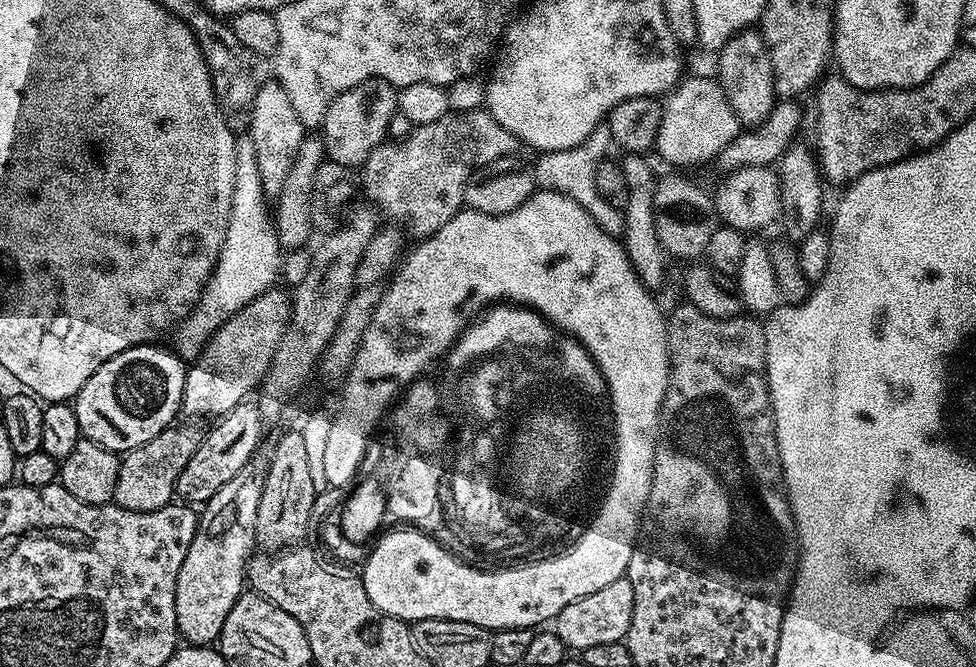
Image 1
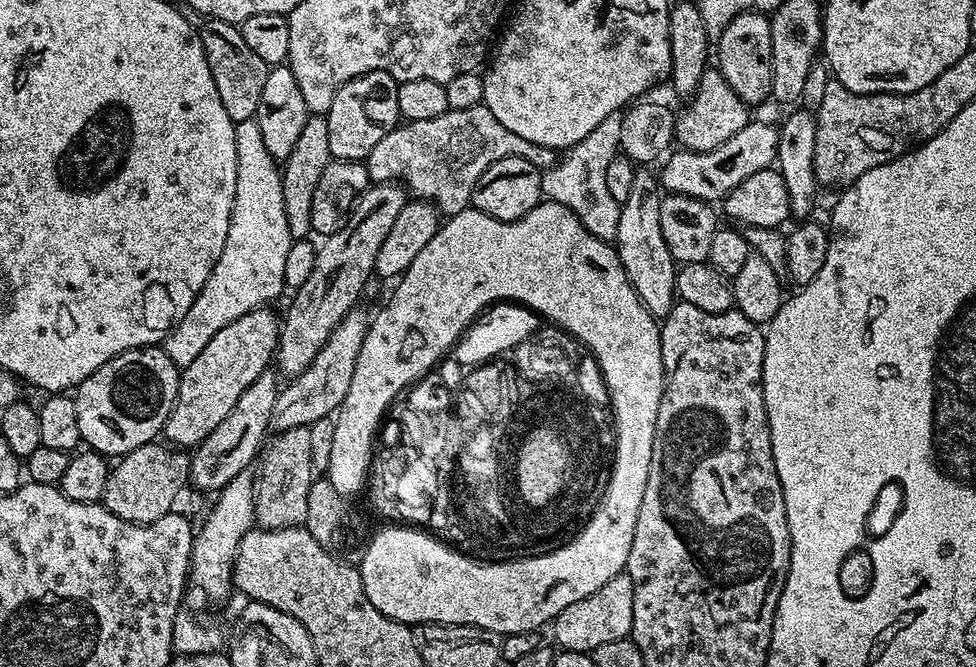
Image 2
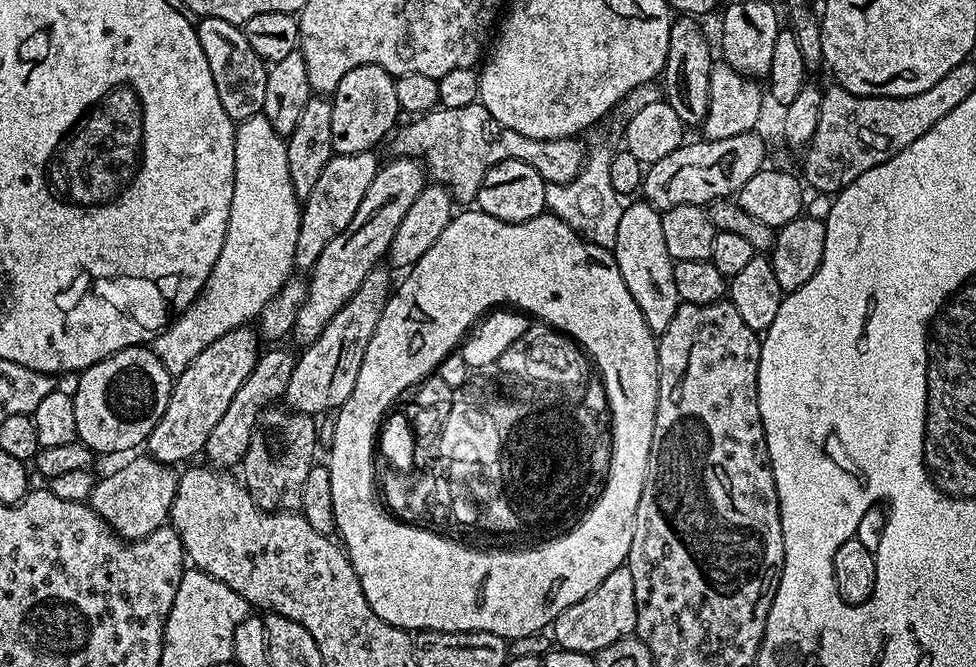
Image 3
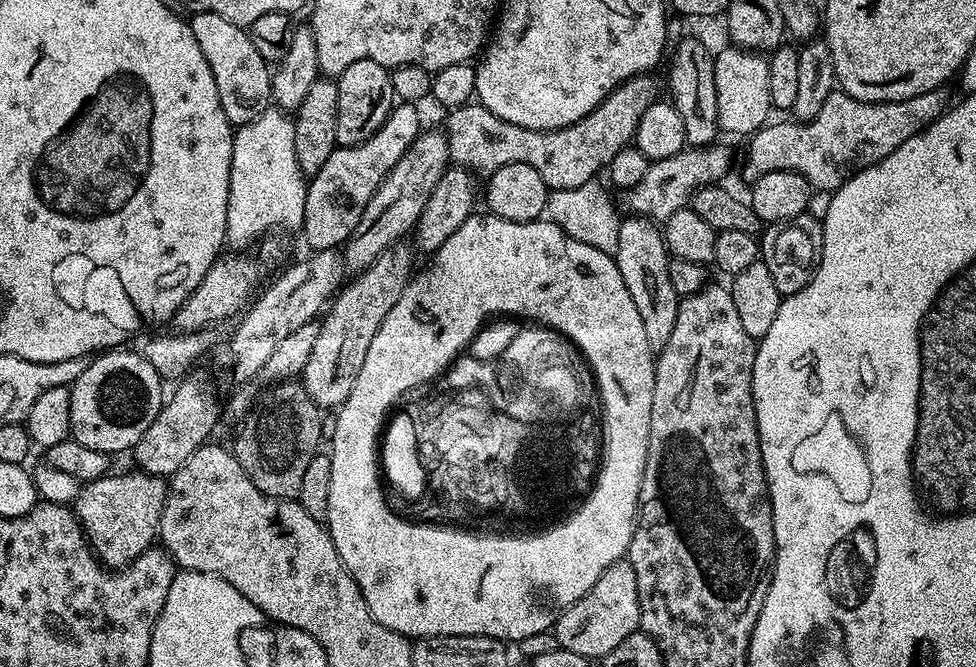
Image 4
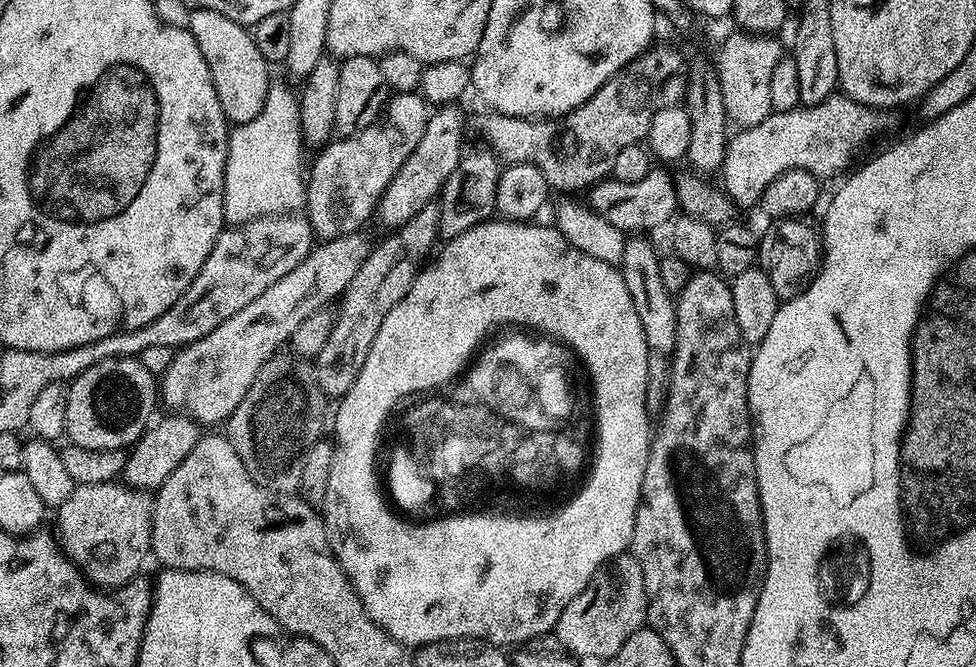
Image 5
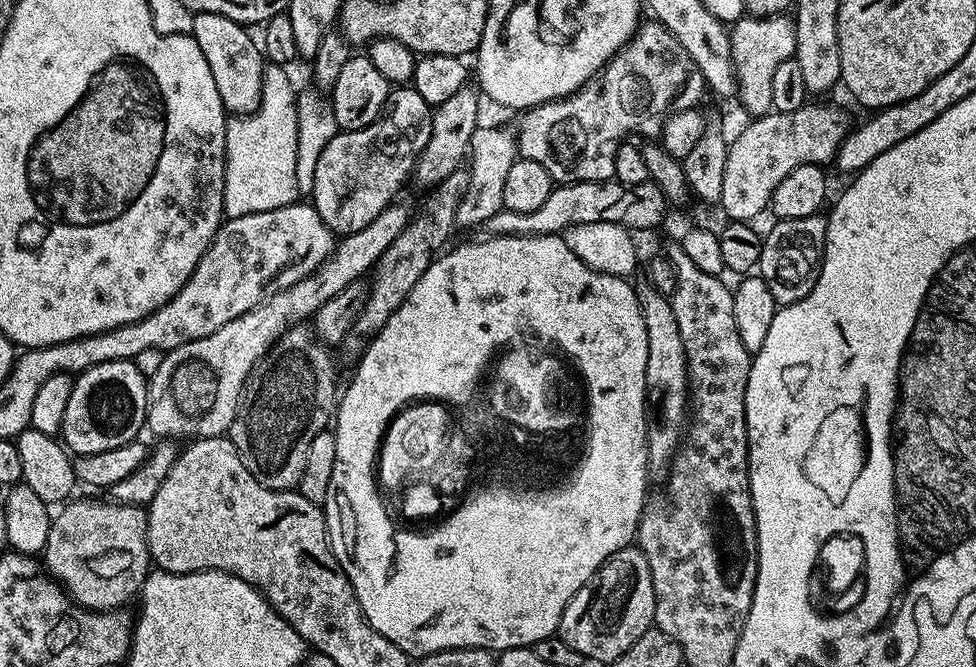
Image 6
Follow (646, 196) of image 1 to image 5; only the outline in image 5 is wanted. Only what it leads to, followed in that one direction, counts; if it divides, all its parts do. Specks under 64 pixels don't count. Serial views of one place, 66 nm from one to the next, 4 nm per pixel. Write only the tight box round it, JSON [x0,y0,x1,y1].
[619,238,678,414]

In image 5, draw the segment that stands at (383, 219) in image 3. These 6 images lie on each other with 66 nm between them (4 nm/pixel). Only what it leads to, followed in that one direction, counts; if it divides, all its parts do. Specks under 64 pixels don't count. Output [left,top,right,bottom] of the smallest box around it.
[374,106,464,229]

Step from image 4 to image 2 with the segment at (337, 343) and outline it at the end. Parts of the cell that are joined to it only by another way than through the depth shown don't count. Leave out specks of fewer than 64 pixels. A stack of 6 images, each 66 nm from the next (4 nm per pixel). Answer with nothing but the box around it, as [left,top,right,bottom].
[270,306,370,433]

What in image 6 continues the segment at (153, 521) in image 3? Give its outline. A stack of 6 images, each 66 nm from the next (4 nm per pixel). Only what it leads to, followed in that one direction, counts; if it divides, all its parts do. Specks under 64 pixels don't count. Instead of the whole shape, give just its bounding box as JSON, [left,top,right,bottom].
[42,498,150,612]

